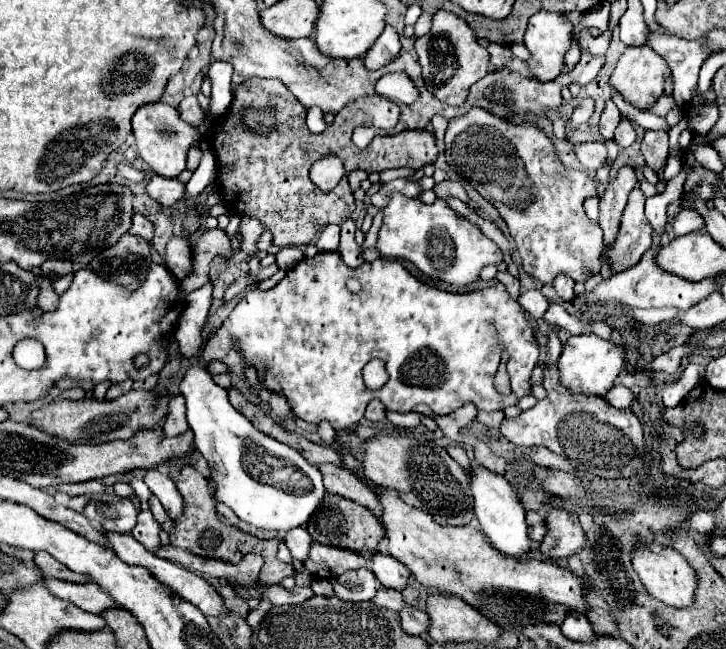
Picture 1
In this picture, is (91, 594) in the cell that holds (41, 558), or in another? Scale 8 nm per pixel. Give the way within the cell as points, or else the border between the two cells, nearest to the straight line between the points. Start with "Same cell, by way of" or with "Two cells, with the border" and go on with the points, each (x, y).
Two cells, with the border (45, 578), (56, 578), (59, 580), (66, 580), (67, 582), (72, 582), (75, 584), (88, 584), (93, 582)

